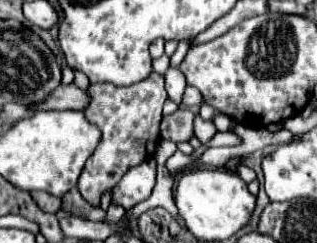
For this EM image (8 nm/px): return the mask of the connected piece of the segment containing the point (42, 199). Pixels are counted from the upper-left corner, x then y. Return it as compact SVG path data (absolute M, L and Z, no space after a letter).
M31 192L30 195L44 212L58 212L62 208L62 200L56 196L50 196L46 192Z

